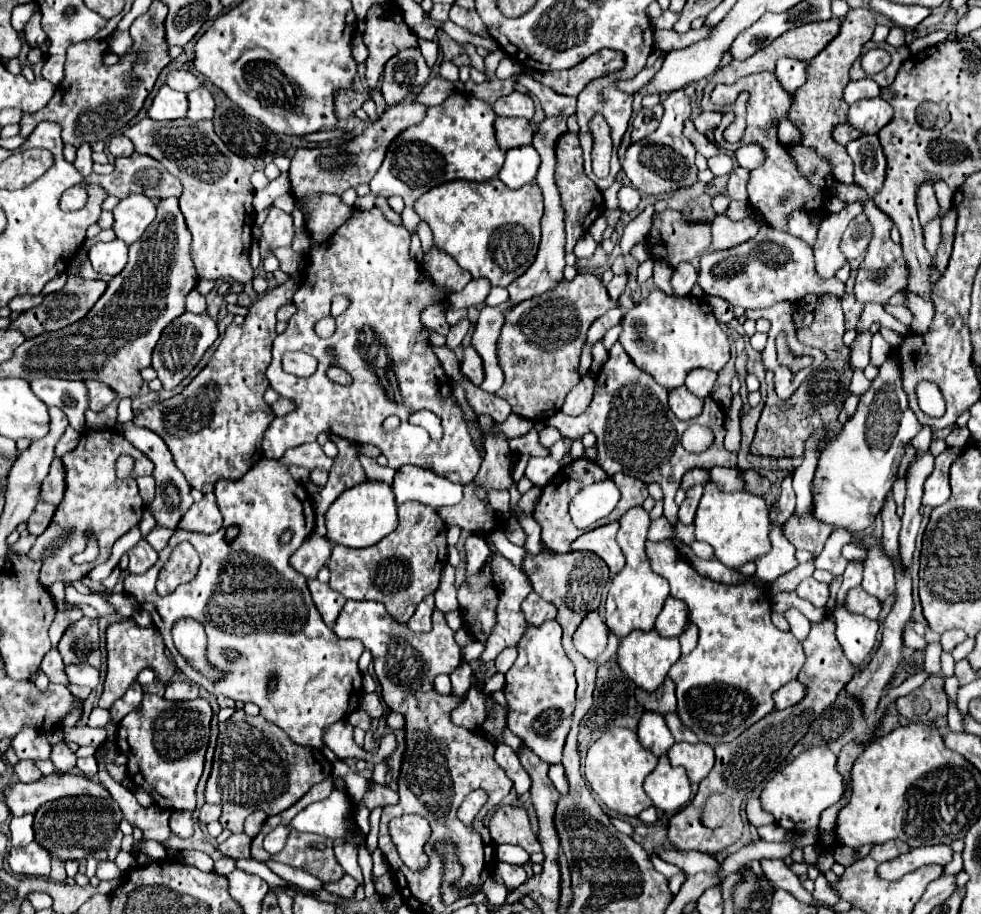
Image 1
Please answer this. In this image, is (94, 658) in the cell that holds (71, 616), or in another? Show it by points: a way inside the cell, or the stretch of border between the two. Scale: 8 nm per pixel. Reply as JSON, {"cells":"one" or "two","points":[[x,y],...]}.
{"cells":"two","points":[[57,648],[62,635],[64,635],[64,631],[85,616]]}

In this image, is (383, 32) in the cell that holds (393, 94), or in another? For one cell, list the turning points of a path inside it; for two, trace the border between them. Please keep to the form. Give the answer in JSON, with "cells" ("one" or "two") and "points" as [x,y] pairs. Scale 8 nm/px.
{"cells":"two","points":[[379,87],[381,76],[383,73],[383,68],[388,59],[391,59],[393,56],[396,56],[402,49],[419,48]]}

